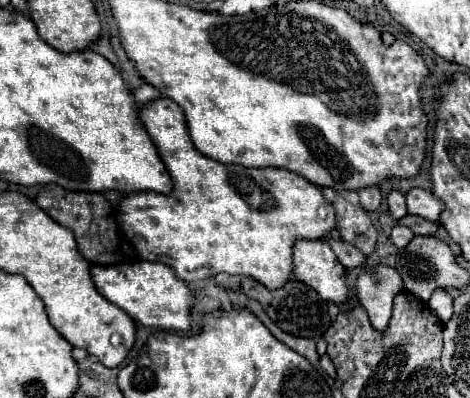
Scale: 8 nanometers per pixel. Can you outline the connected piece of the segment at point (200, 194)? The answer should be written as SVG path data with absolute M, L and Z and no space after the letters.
M156 99L148 105L144 105L140 109L140 119L144 121L144 127L150 131L150 137L154 141L154 145L158 147L158 153L166 165L166 169L170 171L170 177L174 179L174 189L166 195L162 193L132 193L130 197L126 197L120 205L120 211L118 211L118 225L122 227L122 233L126 235L126 239L136 247L140 259L144 261L154 261L154 263L166 263L170 265L172 269L176 269L176 275L178 279L186 281L186 283L194 283L194 281L202 281L202 279L208 279L208 277L214 277L218 273L228 273L228 275L244 275L244 277L252 277L256 279L258 283L262 283L264 287L268 289L278 289L282 287L284 283L290 281L292 277L292 247L298 239L326 239L330 237L332 231L336 231L336 211L334 211L334 205L322 195L322 189L316 187L314 183L310 183L308 179L304 179L302 175L298 173L290 173L286 169L246 169L246 167L240 167L240 165L224 165L220 161L214 161L206 155L202 155L192 139L190 139L190 133L188 133L188 127L186 127L186 119L184 119L184 113L180 111L180 107L170 101L170 99Z

